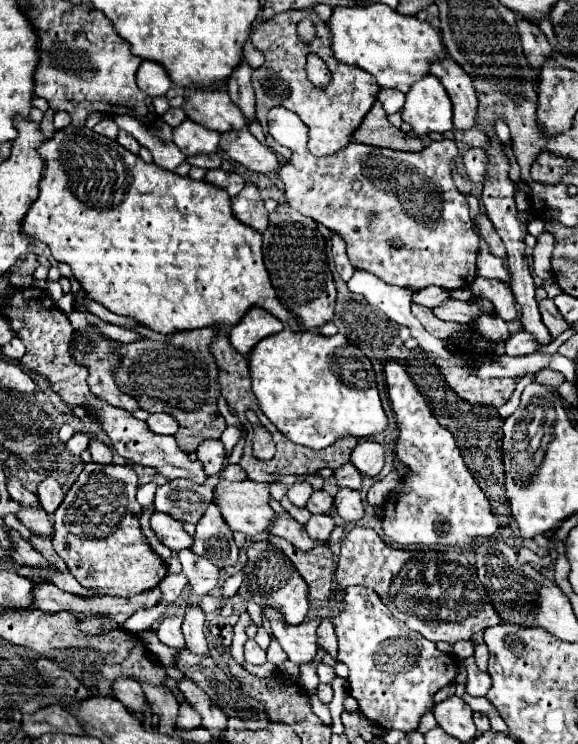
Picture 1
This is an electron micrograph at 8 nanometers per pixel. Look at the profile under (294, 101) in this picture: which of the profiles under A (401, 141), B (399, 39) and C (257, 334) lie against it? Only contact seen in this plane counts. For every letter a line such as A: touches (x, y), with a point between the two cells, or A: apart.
A: touches (362, 119)
B: touches (349, 63)
C: apart

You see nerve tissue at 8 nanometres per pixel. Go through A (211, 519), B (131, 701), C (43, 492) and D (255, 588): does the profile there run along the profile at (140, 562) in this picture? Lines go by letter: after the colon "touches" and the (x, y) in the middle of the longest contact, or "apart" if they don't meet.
A: apart
B: apart
C: touches (59, 505)
D: apart

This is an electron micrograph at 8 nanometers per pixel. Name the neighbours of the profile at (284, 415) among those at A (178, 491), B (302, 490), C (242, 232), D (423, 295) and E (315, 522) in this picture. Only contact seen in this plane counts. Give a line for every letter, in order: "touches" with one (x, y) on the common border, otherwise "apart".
A: apart
B: apart
C: touches (291, 329)
D: apart
E: apart

